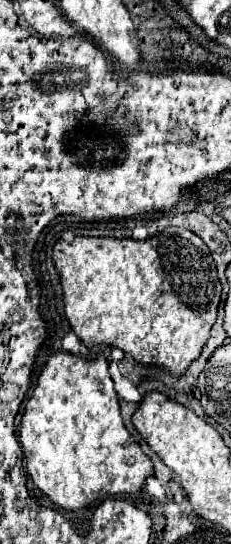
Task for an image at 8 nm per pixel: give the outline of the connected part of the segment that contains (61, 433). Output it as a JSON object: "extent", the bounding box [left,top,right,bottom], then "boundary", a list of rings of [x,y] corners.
{"extent":[19,350,153,510],"boundary":[[[57,350],[47,358],[25,404],[19,426],[19,442],[27,460],[27,472],[37,488],[41,488],[41,492],[47,494],[57,506],[67,510],[81,510],[109,496],[133,496],[143,490],[145,478],[153,474],[151,460],[123,426],[119,398],[103,354],[89,358]]]}

